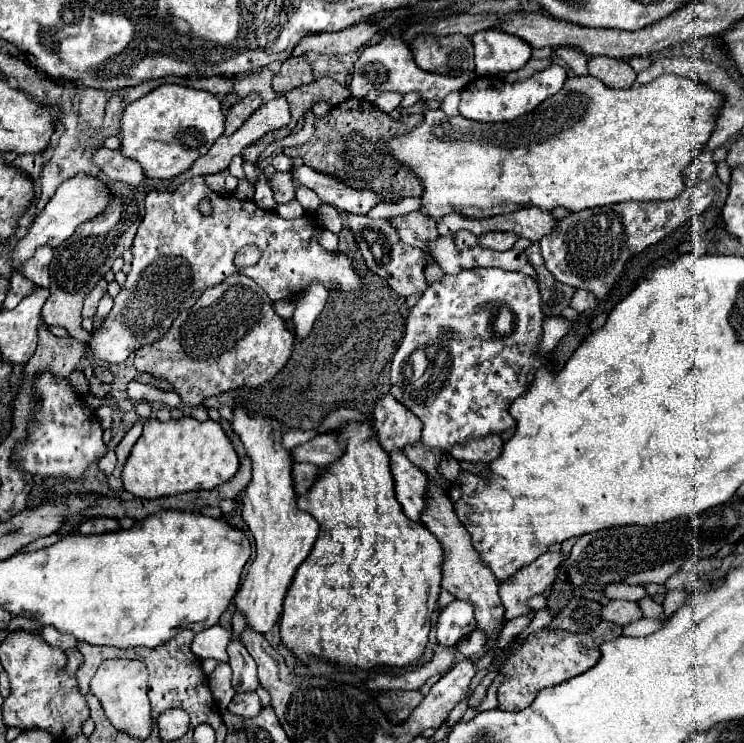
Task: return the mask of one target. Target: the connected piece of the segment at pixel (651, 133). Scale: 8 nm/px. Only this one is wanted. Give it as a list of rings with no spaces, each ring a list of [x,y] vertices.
[[[664,74],[656,80],[652,80],[650,84],[632,86],[628,90],[606,88],[594,76],[572,76],[564,82],[564,88],[560,92],[556,92],[554,96],[544,100],[538,108],[534,108],[532,112],[528,112],[512,122],[480,124],[480,122],[468,120],[464,116],[454,116],[454,118],[446,116],[442,110],[426,110],[422,124],[418,124],[414,130],[406,132],[404,136],[396,136],[388,142],[388,152],[400,166],[408,166],[408,170],[412,174],[416,174],[416,178],[420,180],[422,190],[424,190],[420,196],[420,202],[422,202],[420,210],[426,216],[436,218],[436,220],[444,218],[452,212],[456,212],[460,216],[468,216],[468,218],[490,218],[496,214],[512,212],[516,208],[530,208],[530,206],[544,208],[544,210],[554,210],[554,208],[562,206],[572,212],[578,212],[578,210],[586,210],[586,208],[594,208],[594,206],[610,206],[610,204],[626,202],[626,200],[638,200],[638,202],[672,200],[682,194],[682,190],[684,190],[682,172],[696,158],[698,150],[702,150],[704,144],[708,142],[712,128],[714,128],[714,114],[720,106],[722,106],[722,96],[718,92],[710,90],[708,86],[700,86],[700,84],[692,82],[690,78],[680,78],[676,74]]]

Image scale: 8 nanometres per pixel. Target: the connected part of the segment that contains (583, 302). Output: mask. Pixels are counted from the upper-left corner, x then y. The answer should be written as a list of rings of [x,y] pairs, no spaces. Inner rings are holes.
[[[576,290],[574,296],[572,296],[570,306],[572,306],[574,310],[578,310],[578,312],[586,312],[586,310],[596,308],[596,306],[598,306],[598,300],[596,300],[596,296],[592,296],[592,294],[584,292],[584,290]]]

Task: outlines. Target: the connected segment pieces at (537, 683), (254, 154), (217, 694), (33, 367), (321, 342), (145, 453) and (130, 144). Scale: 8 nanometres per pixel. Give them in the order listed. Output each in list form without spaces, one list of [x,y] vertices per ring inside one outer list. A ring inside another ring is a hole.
[[[600,622],[596,628],[582,634],[570,634],[564,630],[558,632],[538,630],[536,634],[528,636],[528,640],[522,646],[514,648],[510,660],[500,670],[506,674],[506,680],[498,688],[498,708],[514,712],[528,708],[542,688],[556,686],[560,682],[574,678],[576,674],[590,670],[600,660],[600,644],[604,640],[614,640],[620,634],[622,628],[618,624]]]
[[[280,128],[278,132],[268,132],[268,134],[264,134],[260,140],[256,140],[256,144],[252,144],[252,146],[248,146],[248,148],[244,148],[244,152],[242,152],[242,156],[244,156],[244,160],[248,160],[248,162],[258,162],[258,156],[260,156],[260,152],[270,144],[270,142],[274,142],[274,140],[278,140],[278,138],[282,138],[282,136],[286,136],[288,134],[288,130],[290,128]]]
[[[220,662],[208,677],[208,685],[219,707],[226,709],[235,695],[231,685],[232,670],[225,663]]]
[[[40,324],[40,340],[36,354],[26,362],[24,374],[38,376],[40,372],[56,372],[56,376],[70,376],[70,372],[88,356],[84,342],[62,340],[48,332],[46,324]]]
[[[342,228],[338,234],[338,252],[352,260],[352,266],[362,280],[362,294],[356,299],[349,299],[331,293],[308,338],[294,344],[290,360],[272,382],[260,389],[243,387],[207,398],[202,403],[204,407],[218,409],[225,405],[232,408],[235,399],[239,399],[248,410],[272,414],[290,428],[298,430],[316,428],[330,412],[338,408],[356,408],[364,414],[372,414],[376,400],[390,392],[388,368],[404,336],[408,308],[404,298],[396,296],[396,292],[392,292],[380,276],[372,274],[364,266],[358,244],[348,228]]]
[[[190,416],[160,422],[156,418],[144,422],[144,432],[134,444],[122,472],[124,490],[138,498],[176,496],[190,490],[210,490],[230,480],[240,468],[238,454],[214,420],[198,422]]]
[[[160,84],[146,96],[138,98],[136,102],[128,104],[122,114],[122,130],[120,130],[120,142],[122,142],[122,154],[128,158],[134,158],[142,164],[148,178],[174,178],[182,172],[186,172],[196,158],[204,156],[210,146],[216,142],[216,138],[224,132],[226,116],[222,114],[220,100],[206,92],[206,90],[194,90],[180,84]]]

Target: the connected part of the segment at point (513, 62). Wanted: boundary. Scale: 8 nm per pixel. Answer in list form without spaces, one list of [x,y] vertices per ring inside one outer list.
[[[490,28],[490,30],[482,30],[482,32],[476,32],[472,38],[472,44],[474,44],[474,54],[476,54],[476,74],[486,74],[486,72],[514,72],[514,70],[520,70],[532,56],[532,48],[530,44],[526,44],[524,40],[508,34],[508,32],[502,32],[502,30],[496,30],[496,28]]]

